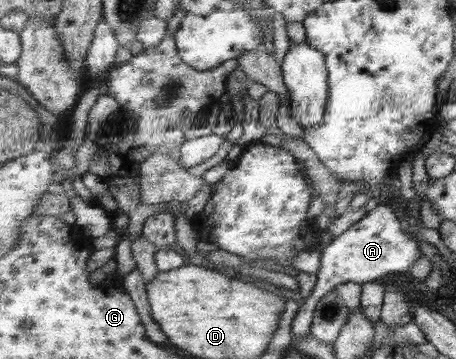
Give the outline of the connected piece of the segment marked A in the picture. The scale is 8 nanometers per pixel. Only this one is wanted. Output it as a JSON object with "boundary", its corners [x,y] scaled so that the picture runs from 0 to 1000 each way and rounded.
{"boundary":[[[829,571],[807,591],[787,621],[772,627],[704,705],[706,749],[697,766],[697,788],[686,816],[658,852],[658,866],[643,894],[640,930],[645,939],[669,939],[669,933],[682,930],[695,844],[743,794],[765,786],[783,786],[796,794],[807,786],[822,786],[844,766],[857,766],[857,760],[897,763],[925,708],[919,680],[893,655],[884,641],[879,616],[866,599],[866,588],[849,571]]]}

